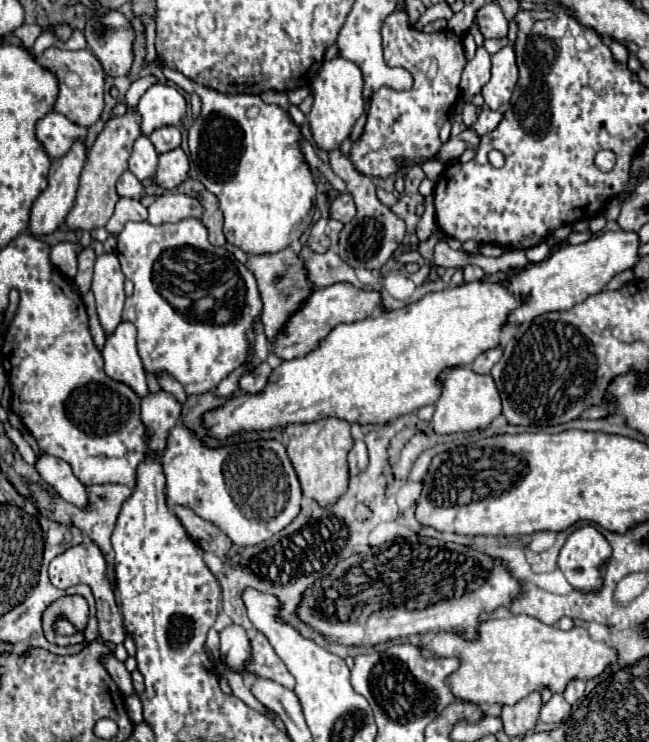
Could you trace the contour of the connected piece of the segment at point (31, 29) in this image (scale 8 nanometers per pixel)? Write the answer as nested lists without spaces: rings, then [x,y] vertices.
[[[23,24],[13,34],[22,41],[25,47],[31,47],[43,32],[44,28],[38,24]]]

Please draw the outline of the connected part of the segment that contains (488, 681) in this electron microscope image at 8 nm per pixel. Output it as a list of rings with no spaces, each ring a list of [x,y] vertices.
[[[525,614],[483,622],[479,638],[471,642],[457,634],[433,634],[421,642],[421,650],[425,658],[457,658],[459,668],[447,678],[451,694],[457,700],[479,706],[517,704],[527,694],[541,692],[543,688],[561,694],[569,680],[589,680],[617,658],[607,642],[593,642],[581,626],[565,632],[559,626],[547,626]]]

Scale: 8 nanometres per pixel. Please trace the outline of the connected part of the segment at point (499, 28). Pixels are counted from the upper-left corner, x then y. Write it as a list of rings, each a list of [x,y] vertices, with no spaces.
[[[485,4],[475,14],[475,20],[485,38],[505,38],[507,36],[507,20],[499,8],[499,4]]]

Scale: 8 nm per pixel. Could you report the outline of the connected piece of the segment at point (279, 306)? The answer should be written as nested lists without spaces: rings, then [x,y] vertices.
[[[285,248],[277,254],[261,254],[261,256],[249,256],[247,268],[255,274],[257,278],[257,288],[263,300],[263,310],[261,310],[261,320],[265,326],[265,336],[269,342],[273,342],[275,334],[283,328],[283,324],[289,320],[289,316],[305,302],[305,298],[313,292],[307,272],[303,268],[303,260],[299,254],[295,254],[291,248]]]

